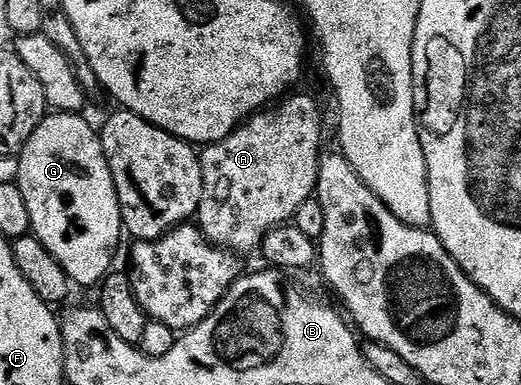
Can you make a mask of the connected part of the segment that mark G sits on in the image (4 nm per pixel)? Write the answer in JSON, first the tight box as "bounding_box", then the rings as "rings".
{"bounding_box":[17,111,125,287],"rings":[[[58,111],[44,117],[17,158],[17,184],[29,207],[33,236],[65,267],[76,286],[95,287],[112,272],[111,260],[125,230],[103,142],[85,118]]]}

